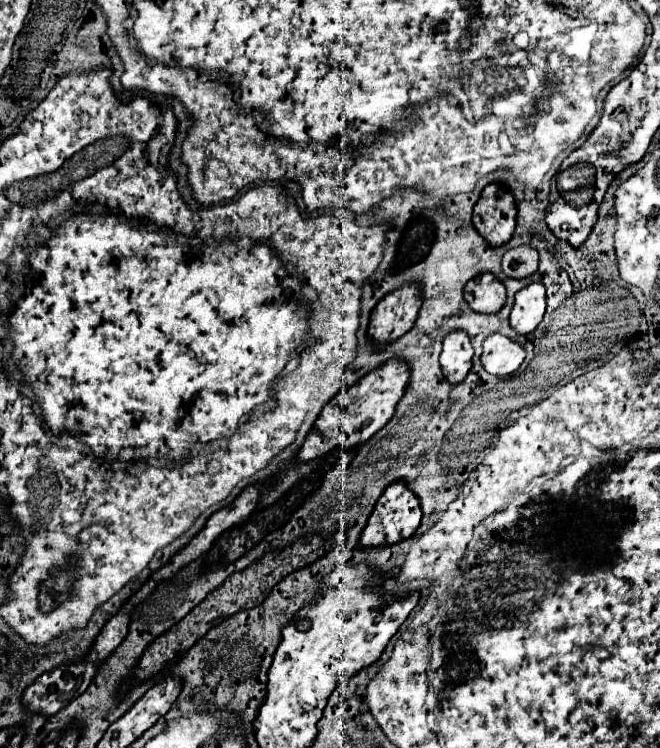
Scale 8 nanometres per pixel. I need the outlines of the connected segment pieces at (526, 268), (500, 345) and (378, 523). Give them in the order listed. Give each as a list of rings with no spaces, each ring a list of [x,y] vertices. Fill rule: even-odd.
[[[521,245],[515,249],[509,249],[503,255],[503,273],[513,279],[529,277],[539,267],[539,253],[531,245]]]
[[[489,335],[483,343],[481,363],[483,369],[491,375],[511,375],[515,373],[525,359],[525,349],[519,341],[505,335]]]
[[[403,479],[391,483],[385,493],[379,497],[373,515],[369,517],[367,527],[363,529],[361,535],[361,545],[363,547],[379,547],[379,545],[393,545],[399,543],[407,537],[411,537],[417,527],[421,523],[421,507],[419,507],[419,499],[417,495],[407,487],[407,483]]]

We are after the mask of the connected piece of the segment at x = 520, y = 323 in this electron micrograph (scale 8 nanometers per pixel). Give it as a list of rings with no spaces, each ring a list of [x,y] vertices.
[[[529,283],[515,295],[515,305],[511,309],[511,327],[517,333],[531,333],[543,319],[545,313],[545,285]]]

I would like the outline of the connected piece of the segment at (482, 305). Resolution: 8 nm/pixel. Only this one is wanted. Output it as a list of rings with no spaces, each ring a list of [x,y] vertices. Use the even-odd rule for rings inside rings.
[[[491,273],[479,275],[465,285],[465,301],[477,313],[497,313],[505,303],[505,287]]]

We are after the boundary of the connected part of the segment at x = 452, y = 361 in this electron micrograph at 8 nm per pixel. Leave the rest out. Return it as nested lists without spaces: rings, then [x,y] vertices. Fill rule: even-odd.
[[[453,331],[443,339],[441,367],[449,383],[459,383],[467,377],[471,369],[473,347],[465,331]]]

